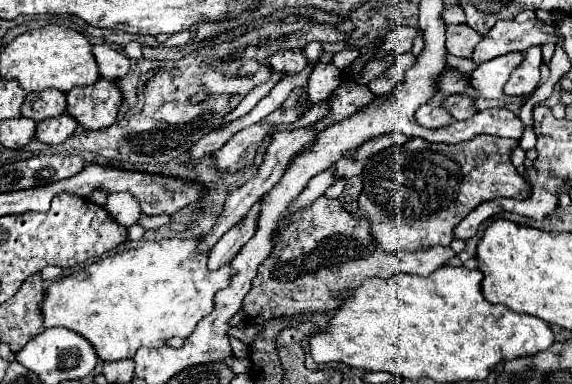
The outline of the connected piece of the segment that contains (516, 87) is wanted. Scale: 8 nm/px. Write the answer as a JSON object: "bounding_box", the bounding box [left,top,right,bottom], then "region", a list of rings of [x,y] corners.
{"bounding_box":[505,50,541,96],"region":[[[529,50],[525,62],[513,72],[509,82],[505,84],[505,94],[527,96],[539,84],[539,66],[541,66],[541,50]]]}

